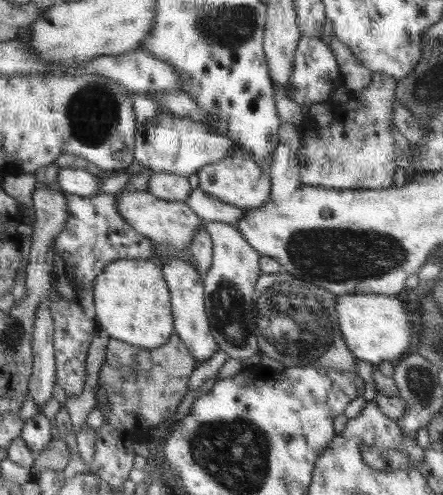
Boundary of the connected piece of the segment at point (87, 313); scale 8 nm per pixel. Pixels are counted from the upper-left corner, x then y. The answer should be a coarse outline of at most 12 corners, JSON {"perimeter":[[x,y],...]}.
{"perimeter":[[130,172],[118,193],[66,193],[52,269],[56,379],[85,387],[95,283],[117,260],[152,260],[156,244],[119,212],[147,192]]}

